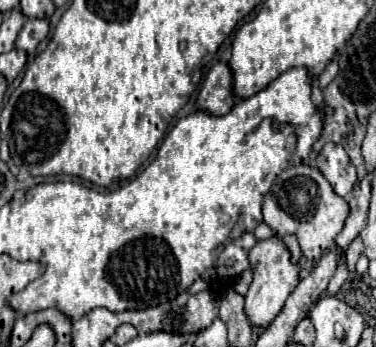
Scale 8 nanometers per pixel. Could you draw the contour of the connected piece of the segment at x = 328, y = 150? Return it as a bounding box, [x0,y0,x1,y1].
[316,142,356,198]

